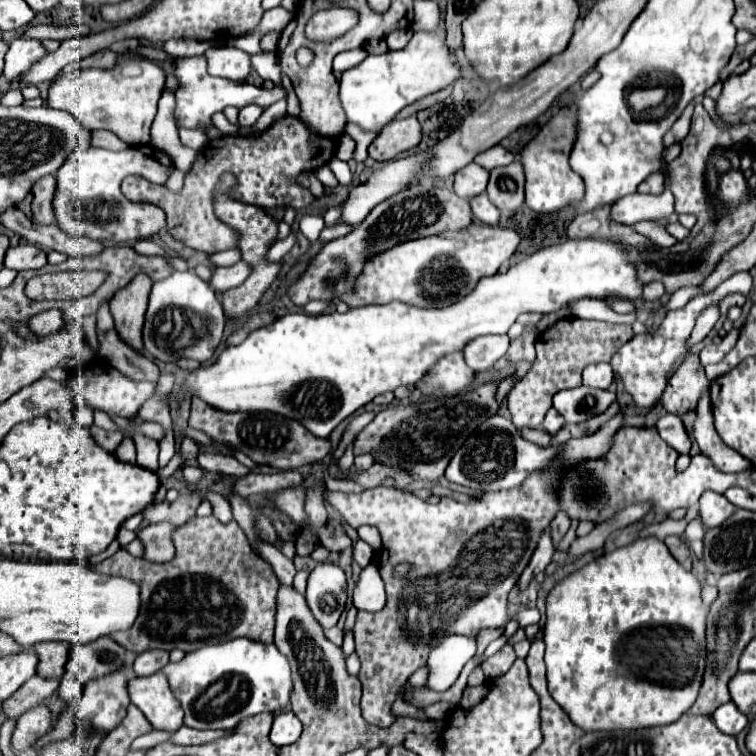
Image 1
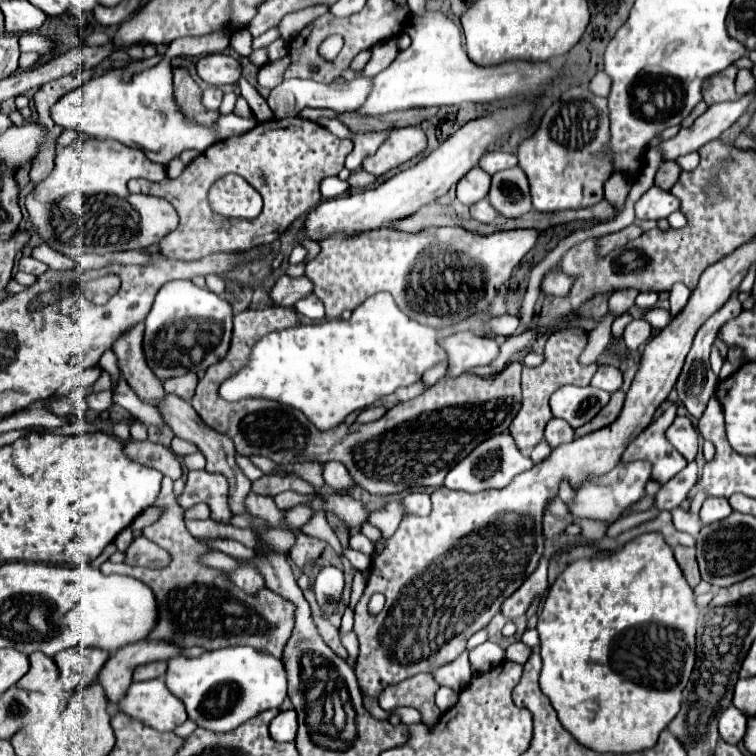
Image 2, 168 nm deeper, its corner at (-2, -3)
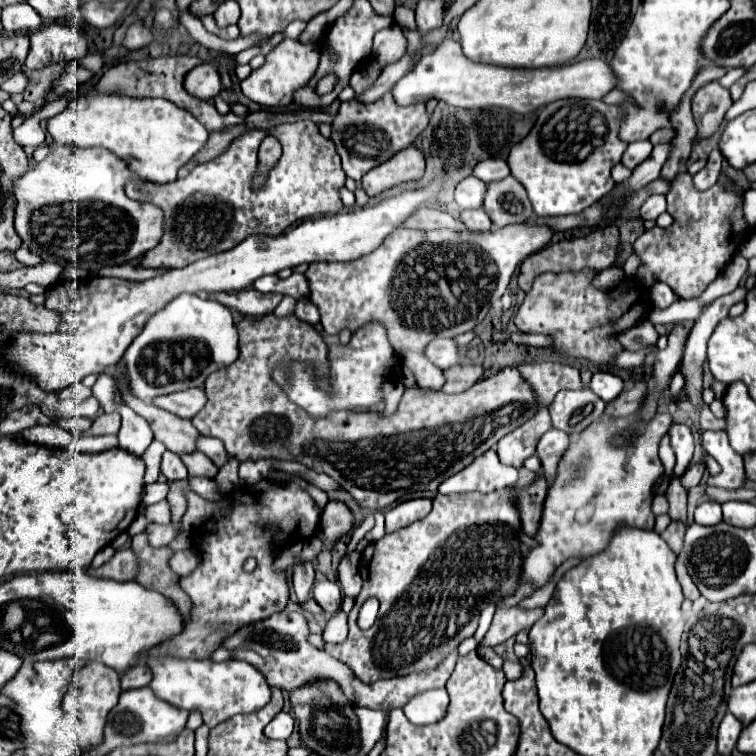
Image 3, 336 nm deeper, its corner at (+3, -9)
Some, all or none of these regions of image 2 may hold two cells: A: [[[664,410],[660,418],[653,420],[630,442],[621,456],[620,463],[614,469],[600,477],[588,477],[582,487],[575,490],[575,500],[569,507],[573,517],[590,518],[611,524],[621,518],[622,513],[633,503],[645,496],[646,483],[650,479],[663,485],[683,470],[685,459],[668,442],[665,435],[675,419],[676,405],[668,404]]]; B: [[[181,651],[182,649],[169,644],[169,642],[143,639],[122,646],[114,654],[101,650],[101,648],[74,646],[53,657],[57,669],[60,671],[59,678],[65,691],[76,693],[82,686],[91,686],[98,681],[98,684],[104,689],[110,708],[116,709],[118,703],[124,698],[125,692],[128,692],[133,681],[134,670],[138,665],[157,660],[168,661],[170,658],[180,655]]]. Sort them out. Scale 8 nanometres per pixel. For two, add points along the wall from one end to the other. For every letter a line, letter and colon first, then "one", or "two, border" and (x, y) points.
A: two, border (620, 463), (634, 460), (648, 461), (651, 468), (651, 478)
B: two, border (111, 654), (97, 673), (97, 680)

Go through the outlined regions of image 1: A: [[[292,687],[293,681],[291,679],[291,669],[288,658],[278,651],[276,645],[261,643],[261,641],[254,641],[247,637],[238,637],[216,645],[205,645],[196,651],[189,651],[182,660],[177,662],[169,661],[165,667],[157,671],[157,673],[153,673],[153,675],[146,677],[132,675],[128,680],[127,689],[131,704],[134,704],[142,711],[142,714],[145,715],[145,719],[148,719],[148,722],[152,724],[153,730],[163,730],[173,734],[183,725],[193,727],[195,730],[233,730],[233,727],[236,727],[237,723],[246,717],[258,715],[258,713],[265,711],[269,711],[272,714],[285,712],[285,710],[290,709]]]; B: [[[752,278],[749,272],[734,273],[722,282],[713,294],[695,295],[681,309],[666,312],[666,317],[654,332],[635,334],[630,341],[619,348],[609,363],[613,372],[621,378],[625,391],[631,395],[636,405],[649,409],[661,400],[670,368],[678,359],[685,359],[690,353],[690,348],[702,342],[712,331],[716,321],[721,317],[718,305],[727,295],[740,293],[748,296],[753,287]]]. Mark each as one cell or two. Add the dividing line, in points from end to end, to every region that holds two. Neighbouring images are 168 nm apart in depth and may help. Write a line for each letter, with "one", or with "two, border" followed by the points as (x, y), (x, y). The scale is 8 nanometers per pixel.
A: two, border (161, 670), (167, 679), (169, 689), (183, 711), (182, 721), (184, 724)
B: two, border (717, 305), (709, 303), (695, 318), (694, 326), (685, 343), (689, 348)

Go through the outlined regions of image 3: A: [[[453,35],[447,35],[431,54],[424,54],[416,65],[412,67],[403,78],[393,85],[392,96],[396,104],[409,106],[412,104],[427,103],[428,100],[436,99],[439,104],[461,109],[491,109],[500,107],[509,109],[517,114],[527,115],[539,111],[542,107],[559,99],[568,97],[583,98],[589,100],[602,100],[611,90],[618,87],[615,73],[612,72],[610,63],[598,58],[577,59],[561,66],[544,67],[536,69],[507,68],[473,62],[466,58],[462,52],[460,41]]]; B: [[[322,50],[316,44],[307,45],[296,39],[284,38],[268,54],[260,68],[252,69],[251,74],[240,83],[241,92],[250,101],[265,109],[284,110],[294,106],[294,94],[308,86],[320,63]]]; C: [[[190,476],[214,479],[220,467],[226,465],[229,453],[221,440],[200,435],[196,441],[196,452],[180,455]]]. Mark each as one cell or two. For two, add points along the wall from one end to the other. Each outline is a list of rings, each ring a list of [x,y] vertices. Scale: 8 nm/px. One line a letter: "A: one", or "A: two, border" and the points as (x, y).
A: one
B: one
C: two, border (196, 451), (202, 451), (219, 467)

